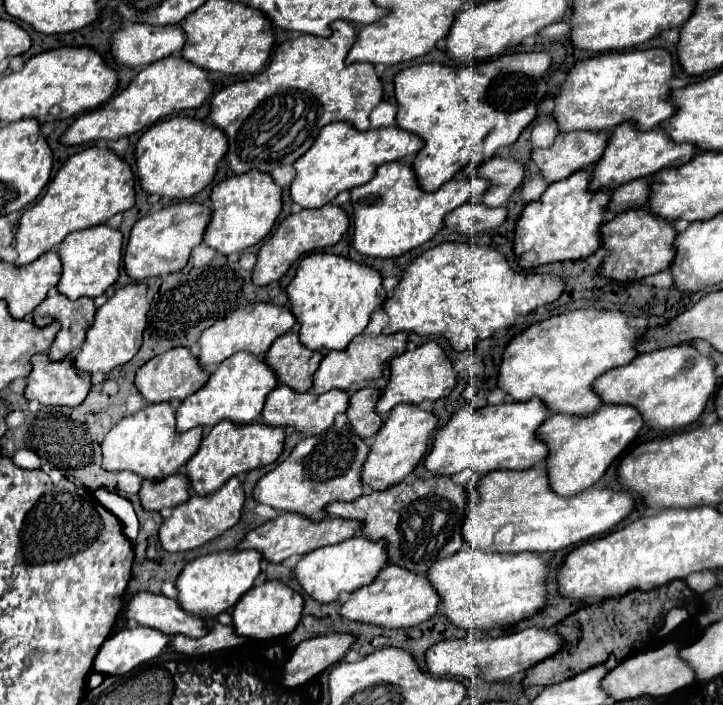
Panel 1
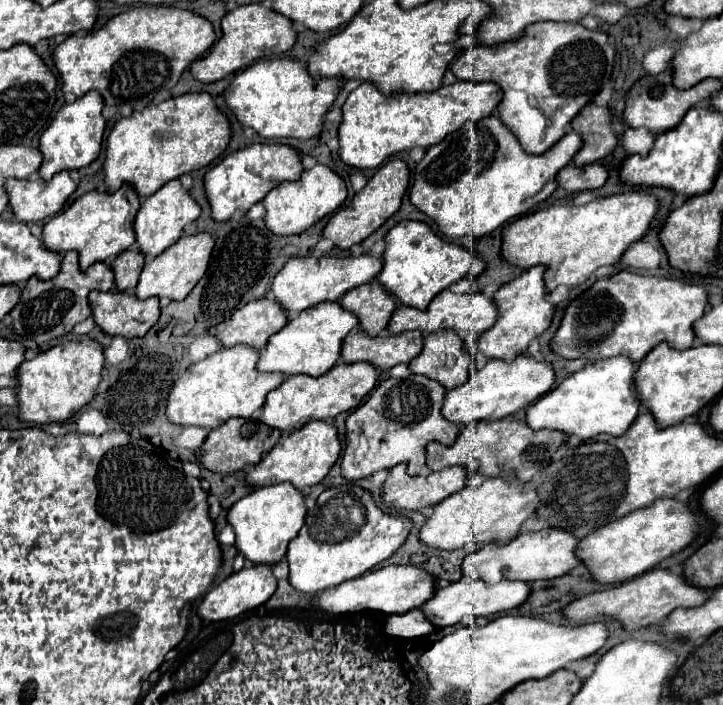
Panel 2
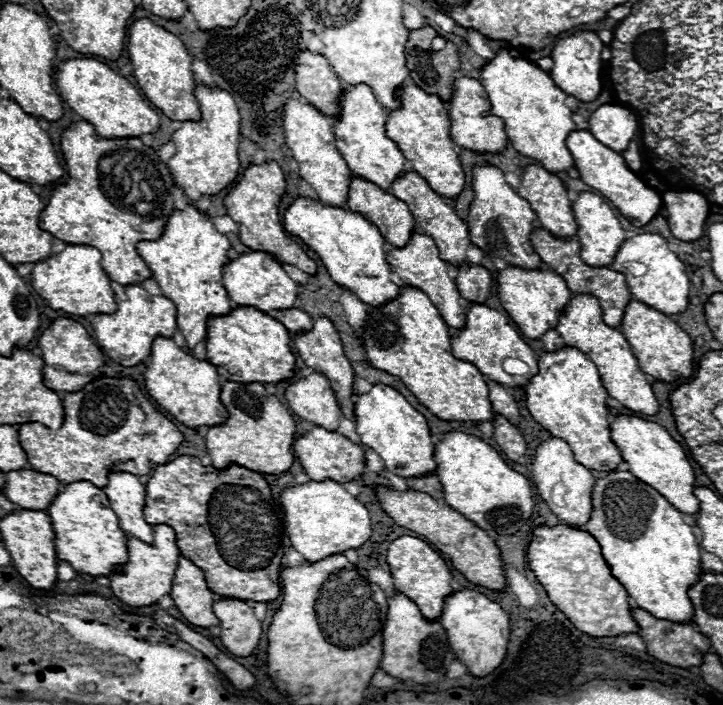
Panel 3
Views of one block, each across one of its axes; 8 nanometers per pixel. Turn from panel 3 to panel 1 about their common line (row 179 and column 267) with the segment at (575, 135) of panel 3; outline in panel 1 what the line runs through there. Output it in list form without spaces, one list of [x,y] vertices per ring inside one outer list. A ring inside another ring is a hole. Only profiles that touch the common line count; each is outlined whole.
[[[268,580],[260,586],[250,588],[238,600],[232,618],[234,618],[234,628],[240,636],[268,640],[268,638],[290,634],[298,626],[302,618],[302,610],[304,610],[304,598],[298,590],[294,590],[286,580]]]

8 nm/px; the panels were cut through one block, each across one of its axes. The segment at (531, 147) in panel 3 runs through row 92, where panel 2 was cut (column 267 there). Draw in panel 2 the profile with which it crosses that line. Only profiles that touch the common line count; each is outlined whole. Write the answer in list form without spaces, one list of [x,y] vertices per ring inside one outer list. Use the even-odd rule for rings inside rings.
[[[290,482],[256,488],[228,510],[228,524],[236,534],[236,550],[252,564],[278,564],[288,548],[288,542],[304,524],[304,496]]]

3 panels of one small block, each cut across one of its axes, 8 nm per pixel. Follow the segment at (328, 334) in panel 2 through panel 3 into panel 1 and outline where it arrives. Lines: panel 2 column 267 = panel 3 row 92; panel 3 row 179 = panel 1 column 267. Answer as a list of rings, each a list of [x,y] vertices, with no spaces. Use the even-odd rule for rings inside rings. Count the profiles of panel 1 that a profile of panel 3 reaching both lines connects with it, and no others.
[[[238,352],[226,358],[208,378],[208,382],[178,406],[176,426],[178,430],[186,432],[194,426],[214,426],[220,420],[232,420],[238,424],[254,422],[264,408],[266,396],[276,386],[278,386],[278,378],[274,376],[274,372],[270,372],[270,368],[266,368],[262,356],[254,356],[250,352]]]

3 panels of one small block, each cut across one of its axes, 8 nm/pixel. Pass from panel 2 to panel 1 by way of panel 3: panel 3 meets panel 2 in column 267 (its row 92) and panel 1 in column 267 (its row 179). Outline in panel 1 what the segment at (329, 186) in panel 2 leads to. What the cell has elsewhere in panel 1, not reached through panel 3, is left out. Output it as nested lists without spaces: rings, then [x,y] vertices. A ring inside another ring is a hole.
[[[246,172],[226,178],[212,190],[214,212],[206,228],[204,242],[222,254],[238,254],[258,242],[262,242],[274,228],[282,212],[282,188],[266,172]]]

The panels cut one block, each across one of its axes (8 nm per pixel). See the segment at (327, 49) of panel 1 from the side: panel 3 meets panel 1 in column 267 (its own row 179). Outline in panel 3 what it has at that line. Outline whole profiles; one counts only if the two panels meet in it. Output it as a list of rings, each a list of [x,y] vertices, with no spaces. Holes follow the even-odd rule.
[[[76,122],[70,128],[66,128],[60,146],[68,176],[62,184],[58,184],[52,190],[52,196],[44,212],[40,214],[40,228],[44,228],[54,238],[66,244],[92,244],[94,248],[100,248],[104,256],[104,272],[108,272],[108,276],[112,276],[112,280],[122,286],[150,280],[152,274],[146,262],[136,252],[136,244],[140,240],[158,240],[164,232],[168,216],[172,216],[174,212],[174,180],[170,176],[170,168],[166,166],[166,162],[162,162],[152,148],[144,146],[140,138],[106,140],[100,138],[88,122]]]

